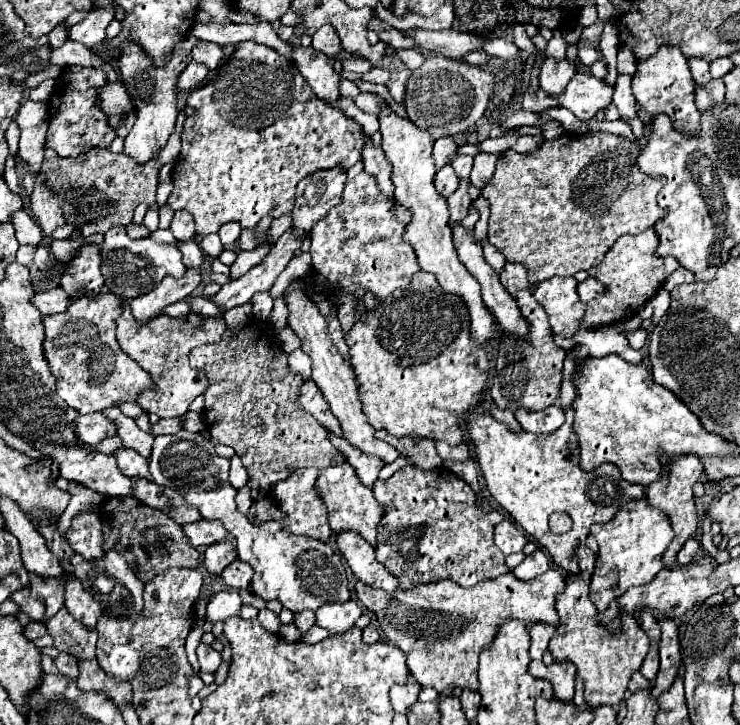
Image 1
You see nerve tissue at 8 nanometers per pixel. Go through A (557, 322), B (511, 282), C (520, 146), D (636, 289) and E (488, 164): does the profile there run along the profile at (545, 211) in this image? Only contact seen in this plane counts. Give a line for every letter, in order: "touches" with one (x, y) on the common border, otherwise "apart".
A: touches (553, 276)
B: touches (526, 267)
C: touches (528, 153)
D: touches (615, 242)
E: touches (493, 173)

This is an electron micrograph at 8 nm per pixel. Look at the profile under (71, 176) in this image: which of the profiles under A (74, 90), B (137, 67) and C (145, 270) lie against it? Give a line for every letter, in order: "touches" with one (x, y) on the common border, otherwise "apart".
A: touches (76, 154)
B: touches (152, 158)
C: touches (113, 227)

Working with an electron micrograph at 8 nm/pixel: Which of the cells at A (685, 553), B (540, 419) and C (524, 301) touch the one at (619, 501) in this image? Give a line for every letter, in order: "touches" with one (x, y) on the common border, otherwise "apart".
A: apart
B: touches (554, 430)
C: touches (561, 379)

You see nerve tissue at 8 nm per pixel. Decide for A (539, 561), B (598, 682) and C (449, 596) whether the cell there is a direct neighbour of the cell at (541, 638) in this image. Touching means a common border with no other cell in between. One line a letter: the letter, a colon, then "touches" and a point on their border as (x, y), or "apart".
A: apart
B: touches (551, 638)
C: touches (542, 622)

